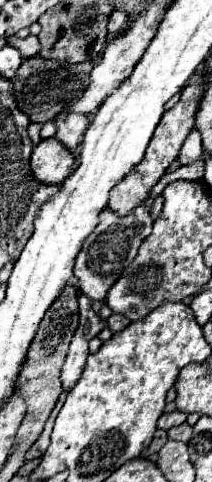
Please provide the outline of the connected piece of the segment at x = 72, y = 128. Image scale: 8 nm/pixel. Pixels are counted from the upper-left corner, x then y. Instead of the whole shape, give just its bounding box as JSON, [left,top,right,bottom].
[56,113,88,151]

